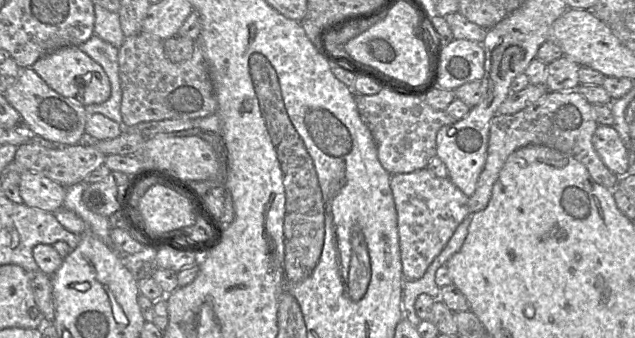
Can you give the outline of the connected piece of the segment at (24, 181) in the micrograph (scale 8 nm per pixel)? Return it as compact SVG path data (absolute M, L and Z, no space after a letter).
M29 170L21 173L19 191L25 205L47 212L62 208L66 196L65 187Z

